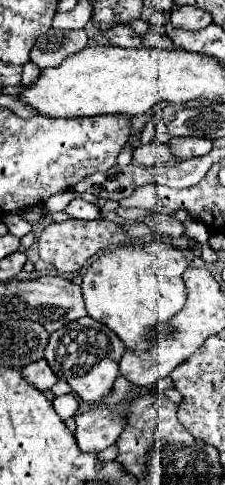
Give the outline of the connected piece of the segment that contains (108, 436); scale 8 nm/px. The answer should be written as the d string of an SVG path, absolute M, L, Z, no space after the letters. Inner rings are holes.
M90 409L76 417L76 441L82 451L100 453L102 449L114 445L126 427L126 415L114 409Z

